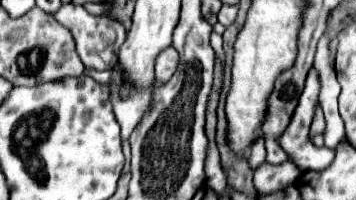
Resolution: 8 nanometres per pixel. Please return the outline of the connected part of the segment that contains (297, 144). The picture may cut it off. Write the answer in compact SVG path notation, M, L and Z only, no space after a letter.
M312 67L306 79L306 87L300 95L296 113L292 115L292 125L284 131L284 137L280 137L280 145L284 145L284 151L290 153L290 159L298 165L300 171L322 171L330 167L336 157L334 149L314 147L308 137L310 123L318 107L318 95L320 95L320 75Z

